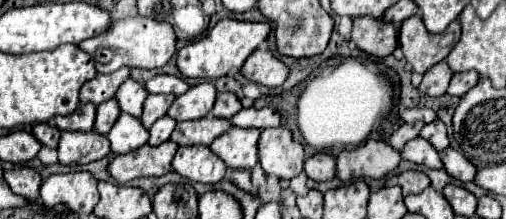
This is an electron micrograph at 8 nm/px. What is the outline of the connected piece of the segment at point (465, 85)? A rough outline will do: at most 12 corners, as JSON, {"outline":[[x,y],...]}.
{"outline":[[477,71],[455,73],[449,95],[463,97],[479,81]]}

